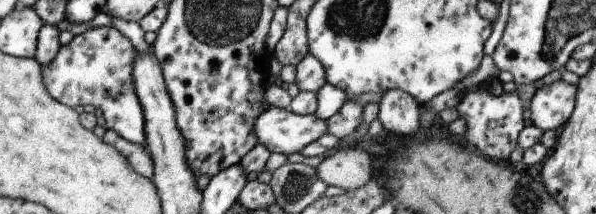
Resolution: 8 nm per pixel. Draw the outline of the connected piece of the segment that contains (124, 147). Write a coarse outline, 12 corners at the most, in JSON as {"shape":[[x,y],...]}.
{"shape":[[107,128],[102,139],[122,154],[135,172],[151,178],[153,163],[143,145]]}

